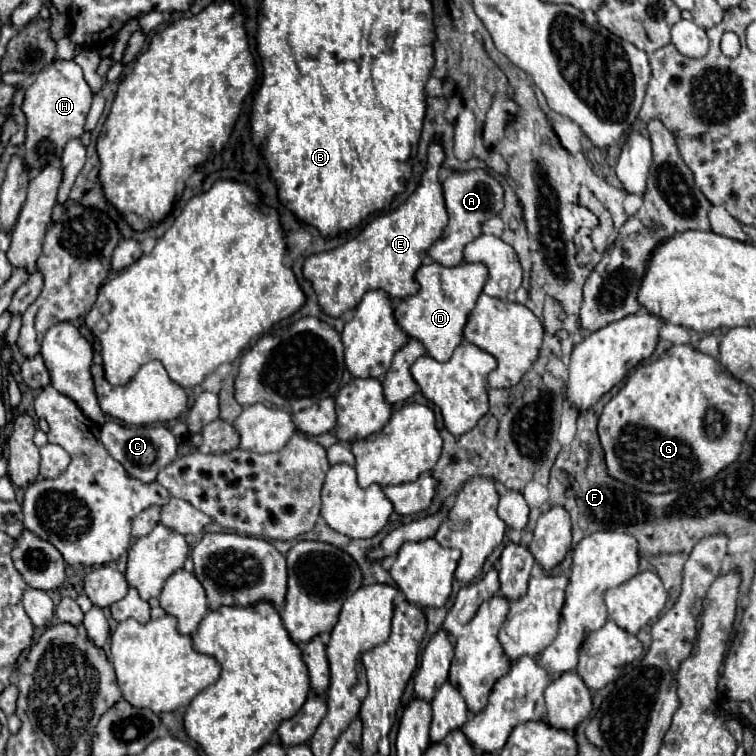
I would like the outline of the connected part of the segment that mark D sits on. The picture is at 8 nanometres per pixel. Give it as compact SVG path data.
M427 262L417 270L415 276L415 280L421 284L421 290L415 296L393 300L395 320L411 338L417 338L425 344L429 356L445 362L461 344L463 328L479 294L483 292L487 278L489 268L485 268L481 262L463 262L453 268L437 262Z

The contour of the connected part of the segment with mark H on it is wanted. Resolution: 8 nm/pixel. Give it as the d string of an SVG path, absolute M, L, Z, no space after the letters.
M55 58L49 68L37 74L35 82L25 92L23 112L27 116L27 140L21 148L23 160L31 172L41 170L45 164L61 166L61 152L71 138L85 132L85 120L91 108L93 92L83 78L83 70L75 60Z

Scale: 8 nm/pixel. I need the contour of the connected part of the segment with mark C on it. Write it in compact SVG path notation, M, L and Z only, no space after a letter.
M107 420L101 426L101 442L109 448L109 454L141 482L155 482L157 472L177 456L177 440L167 426L125 426L115 420Z

